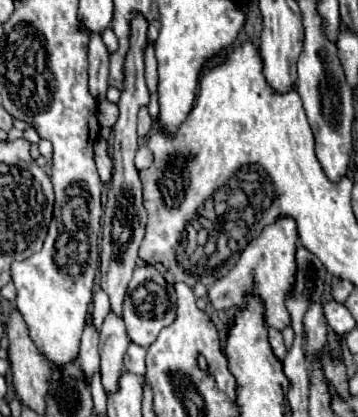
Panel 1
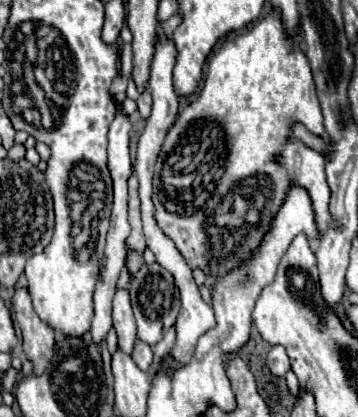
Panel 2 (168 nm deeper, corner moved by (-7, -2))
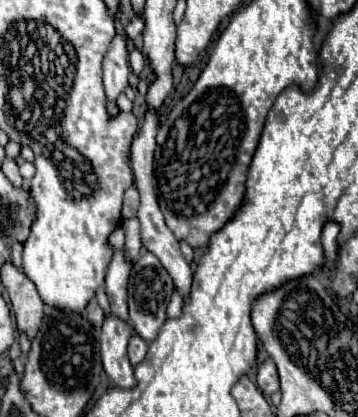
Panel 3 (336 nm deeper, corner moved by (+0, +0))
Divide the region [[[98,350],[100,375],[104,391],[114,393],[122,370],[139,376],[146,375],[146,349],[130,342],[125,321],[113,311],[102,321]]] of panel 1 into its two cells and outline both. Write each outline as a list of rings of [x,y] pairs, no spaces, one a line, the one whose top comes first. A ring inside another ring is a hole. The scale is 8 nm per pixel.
[[[113,311],[102,321],[98,350],[100,353],[100,375],[104,391],[114,393],[118,389],[118,378],[124,370],[124,357],[130,344],[125,321]]]
[[[130,342],[124,357],[124,370],[139,376],[146,375],[146,349]]]

